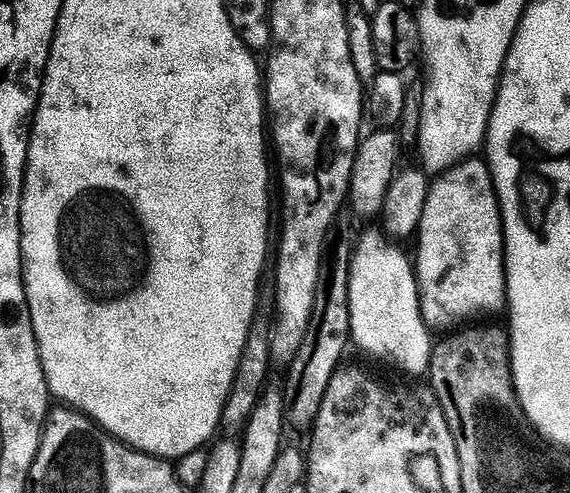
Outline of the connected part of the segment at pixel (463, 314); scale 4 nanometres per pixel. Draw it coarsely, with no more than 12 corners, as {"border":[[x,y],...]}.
{"border":[[485,159],[429,185],[419,302],[446,334],[506,299]]}

